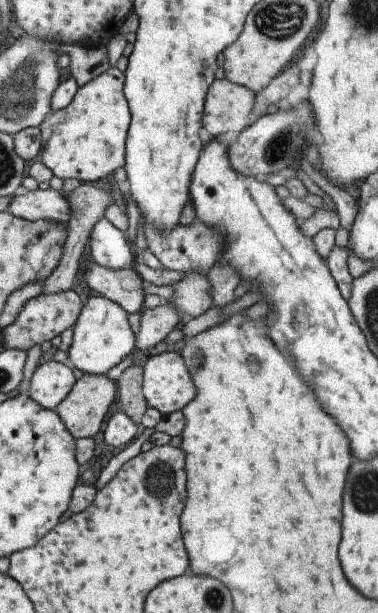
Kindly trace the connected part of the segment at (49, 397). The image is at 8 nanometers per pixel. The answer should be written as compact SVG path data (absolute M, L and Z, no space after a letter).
M51 359L35 368L27 394L38 406L54 411L76 380L68 363Z

